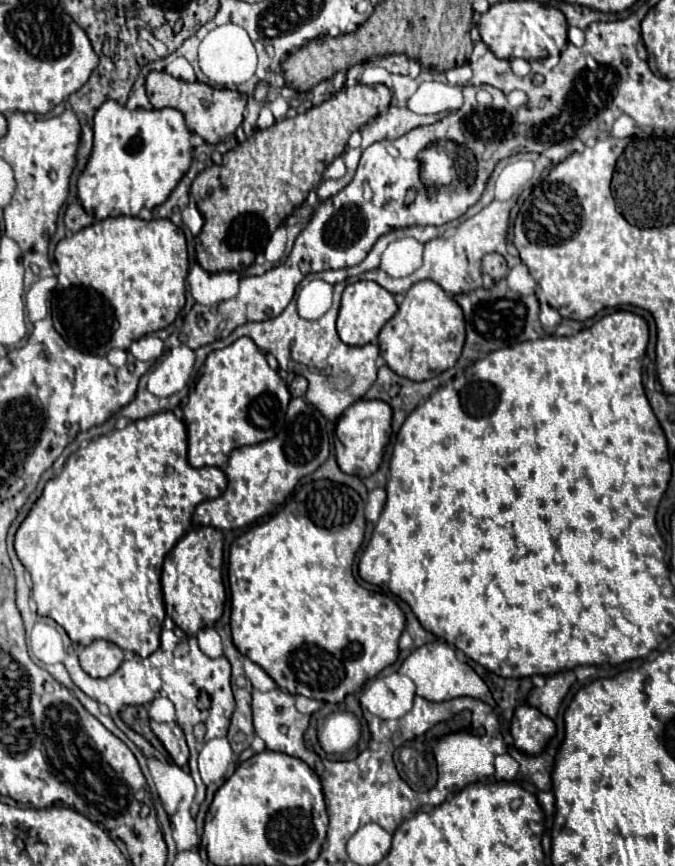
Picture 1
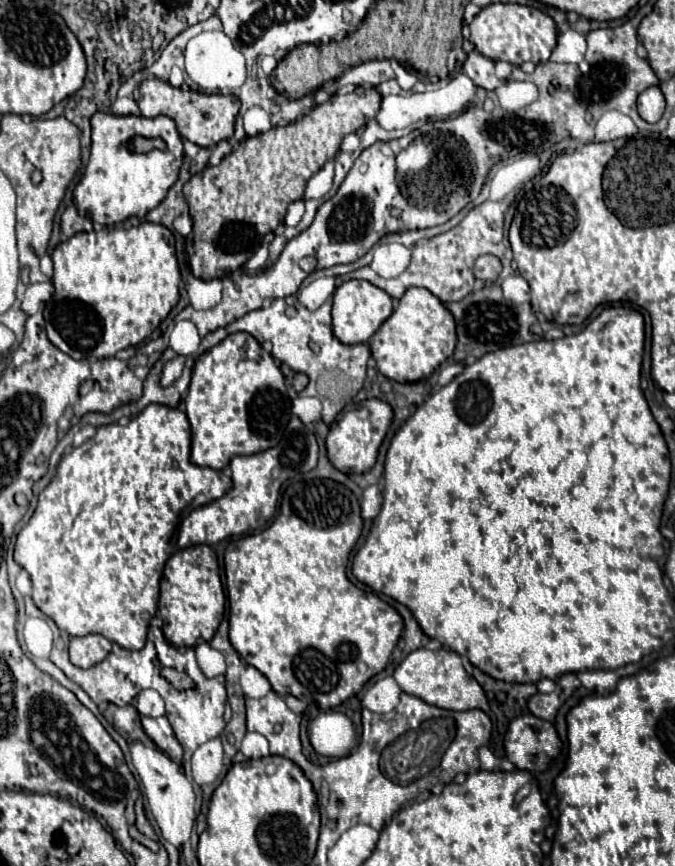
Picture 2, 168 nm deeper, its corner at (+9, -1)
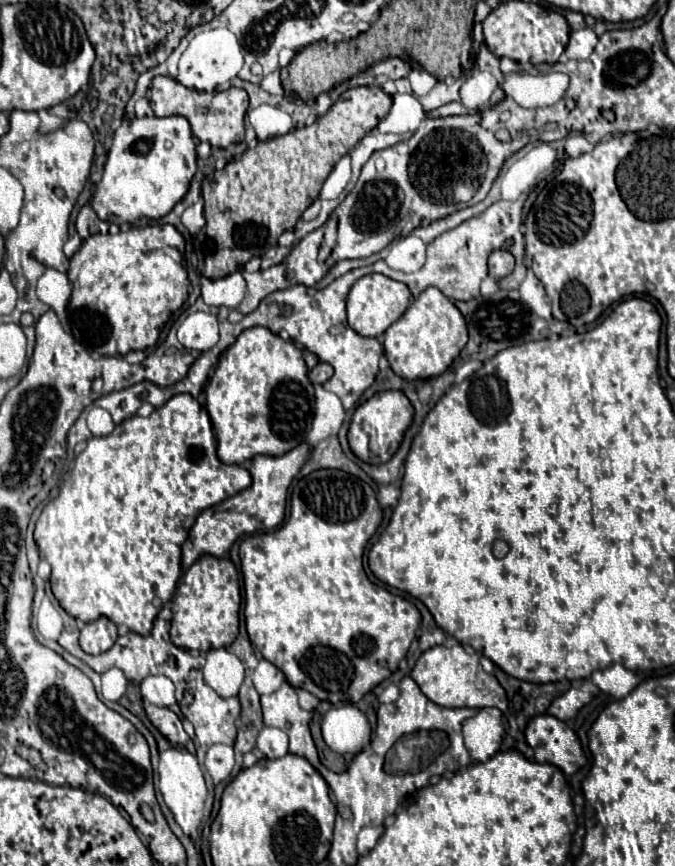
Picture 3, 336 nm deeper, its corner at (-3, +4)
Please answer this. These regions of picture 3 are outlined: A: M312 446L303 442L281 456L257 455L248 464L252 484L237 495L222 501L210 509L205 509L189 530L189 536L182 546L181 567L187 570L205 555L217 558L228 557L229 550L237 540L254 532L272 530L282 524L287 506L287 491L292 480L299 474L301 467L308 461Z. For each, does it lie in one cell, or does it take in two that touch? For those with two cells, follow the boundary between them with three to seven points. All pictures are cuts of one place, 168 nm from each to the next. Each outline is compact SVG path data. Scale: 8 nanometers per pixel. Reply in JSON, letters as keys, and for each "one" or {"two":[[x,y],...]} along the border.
{"A":"one"}

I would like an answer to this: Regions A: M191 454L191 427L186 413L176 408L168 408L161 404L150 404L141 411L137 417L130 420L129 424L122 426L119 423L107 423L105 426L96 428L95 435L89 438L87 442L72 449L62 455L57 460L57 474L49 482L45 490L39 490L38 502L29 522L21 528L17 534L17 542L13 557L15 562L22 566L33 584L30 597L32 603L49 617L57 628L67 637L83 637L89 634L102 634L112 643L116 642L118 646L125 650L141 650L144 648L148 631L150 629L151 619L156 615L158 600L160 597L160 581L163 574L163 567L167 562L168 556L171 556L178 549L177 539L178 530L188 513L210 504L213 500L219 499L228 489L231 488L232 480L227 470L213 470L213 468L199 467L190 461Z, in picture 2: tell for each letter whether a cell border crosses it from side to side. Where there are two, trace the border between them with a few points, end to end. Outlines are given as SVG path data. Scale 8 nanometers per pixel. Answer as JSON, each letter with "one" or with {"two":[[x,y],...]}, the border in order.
{"A":"one"}

